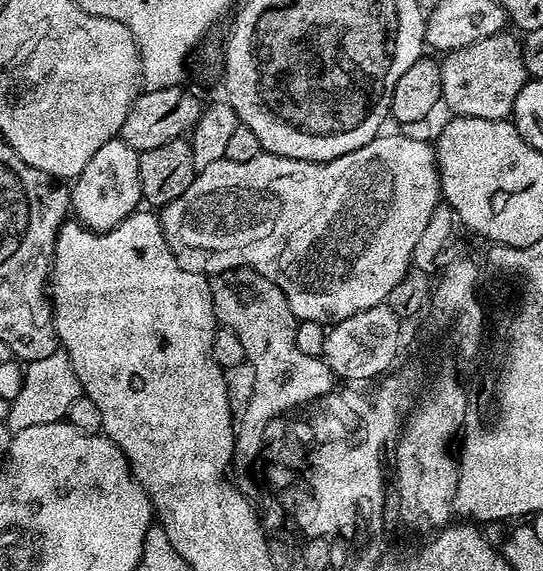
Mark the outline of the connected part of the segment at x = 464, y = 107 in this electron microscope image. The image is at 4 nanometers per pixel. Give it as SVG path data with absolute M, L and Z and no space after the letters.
M502 31L479 43L444 54L441 66L441 101L458 117L504 121L513 112L515 95L525 86L527 74L521 54L522 42Z

